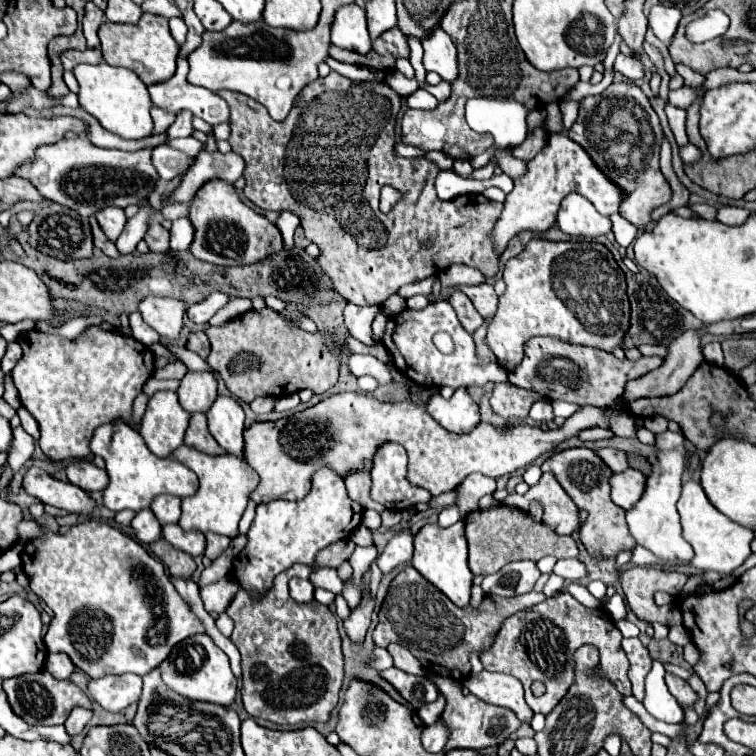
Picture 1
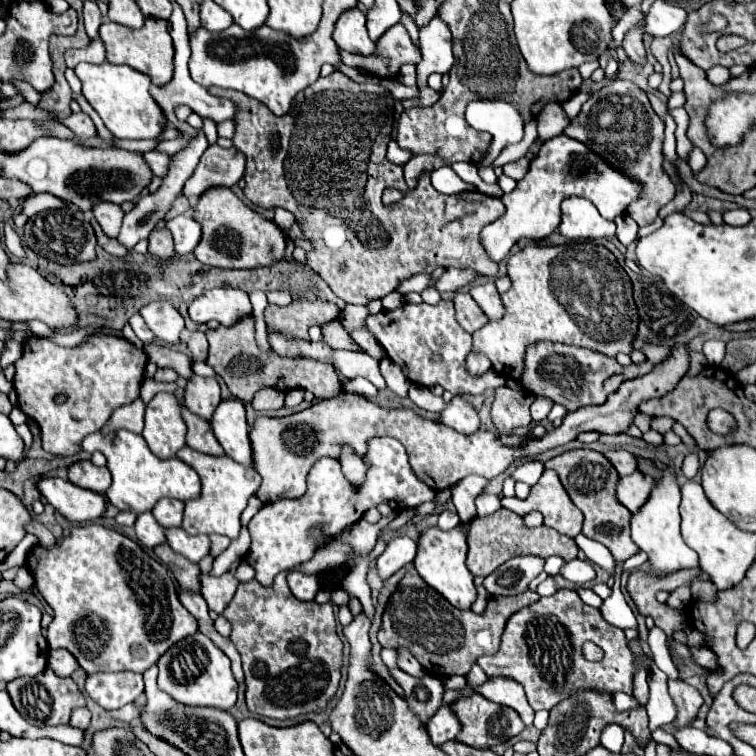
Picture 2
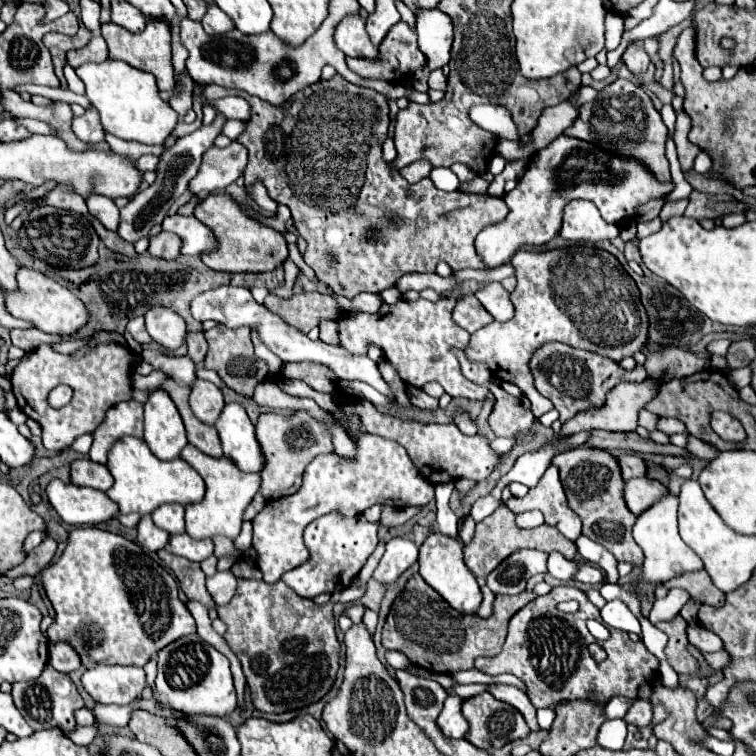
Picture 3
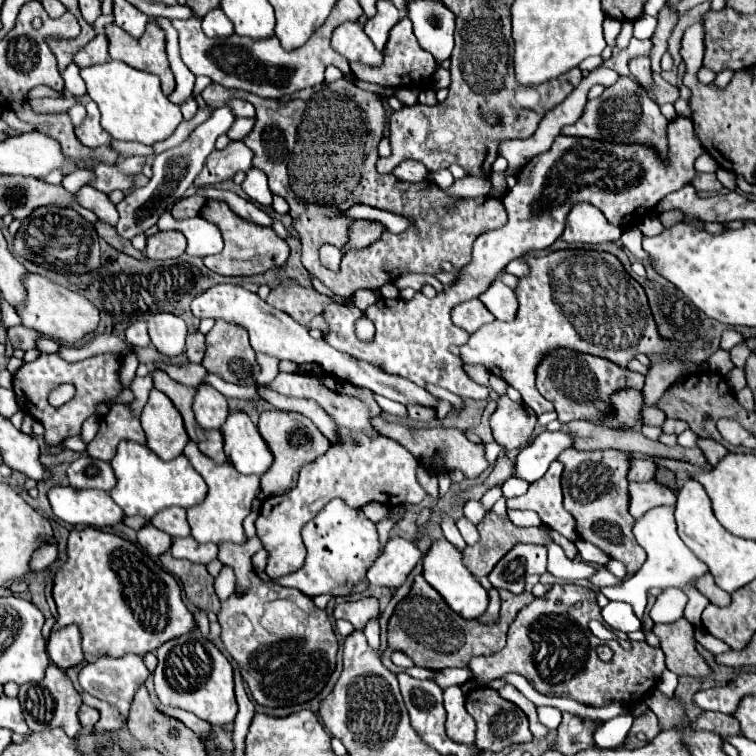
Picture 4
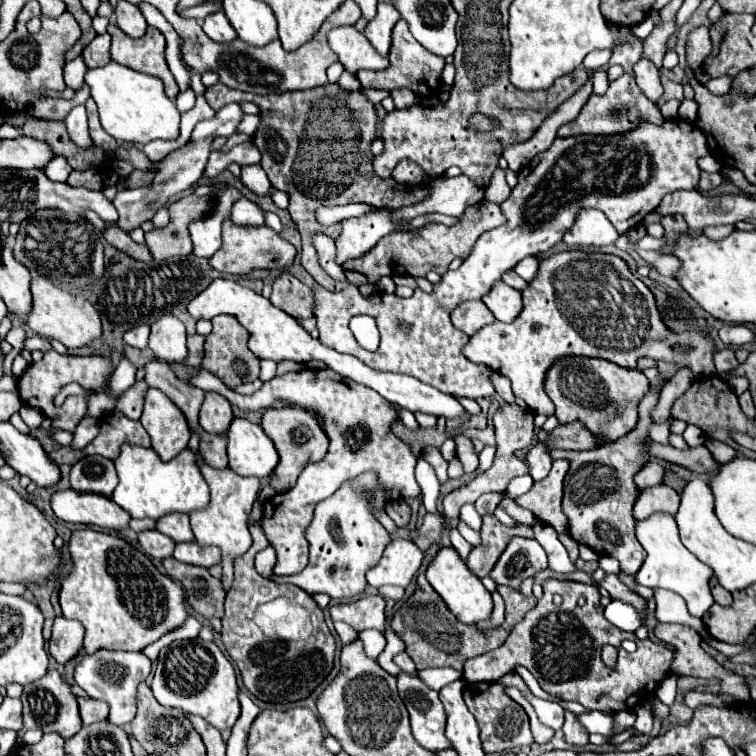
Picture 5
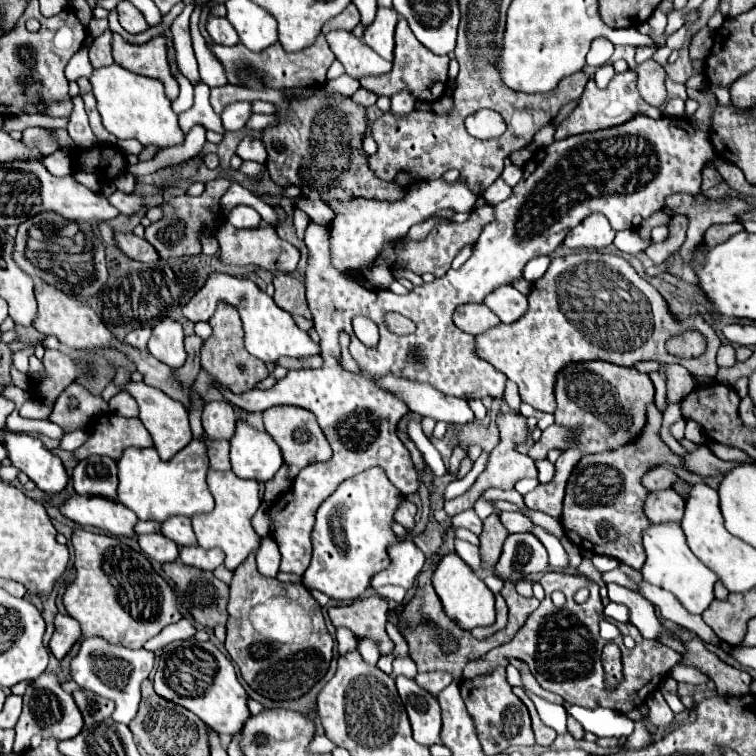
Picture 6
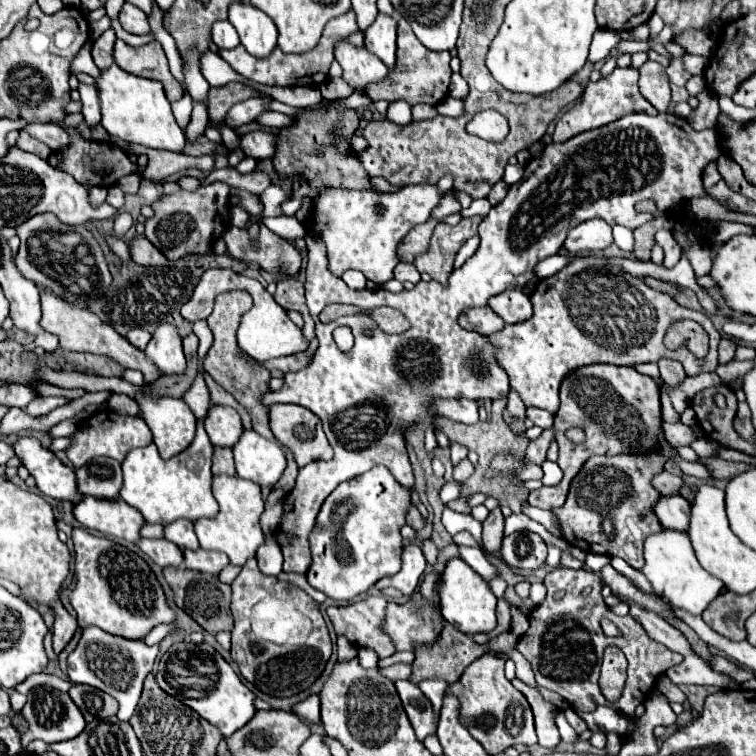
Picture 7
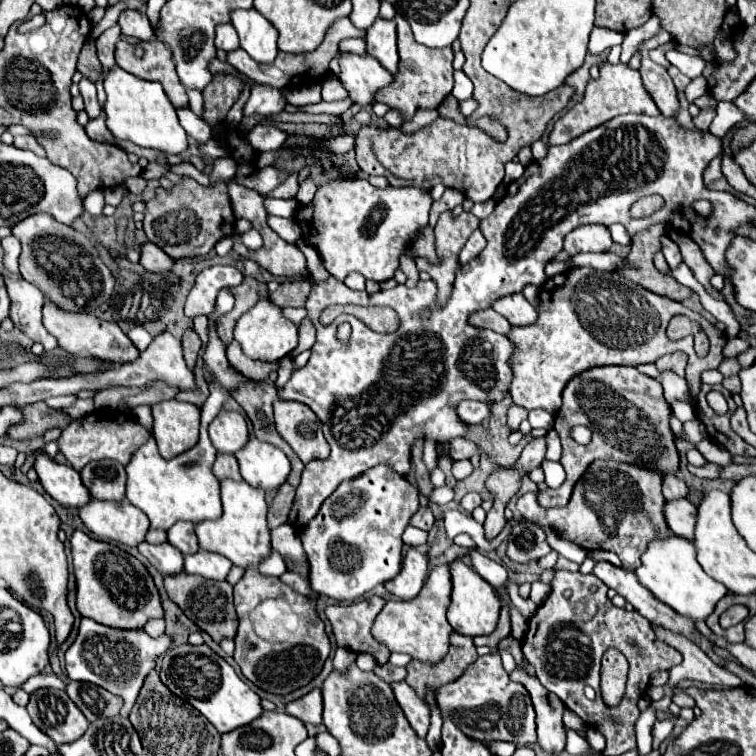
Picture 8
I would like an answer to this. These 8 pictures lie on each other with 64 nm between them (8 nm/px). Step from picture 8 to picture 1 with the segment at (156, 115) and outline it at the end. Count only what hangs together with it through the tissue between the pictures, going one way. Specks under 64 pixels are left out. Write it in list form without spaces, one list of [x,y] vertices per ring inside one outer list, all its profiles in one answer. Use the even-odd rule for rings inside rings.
[[[100,62],[96,66],[78,64],[74,68],[74,76],[80,84],[78,92],[80,106],[88,114],[92,114],[108,132],[114,132],[120,138],[130,138],[130,140],[152,136],[154,132],[154,122],[150,116],[152,100],[146,84],[140,80],[138,74],[134,74],[128,68],[114,68],[106,62]]]

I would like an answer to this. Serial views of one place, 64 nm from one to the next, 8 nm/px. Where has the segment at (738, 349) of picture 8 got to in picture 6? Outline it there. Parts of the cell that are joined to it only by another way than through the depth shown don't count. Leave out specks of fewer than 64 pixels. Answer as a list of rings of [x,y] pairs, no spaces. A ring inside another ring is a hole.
[[[722,344],[718,350],[718,366],[732,366],[736,364],[734,358],[734,346],[732,344]]]

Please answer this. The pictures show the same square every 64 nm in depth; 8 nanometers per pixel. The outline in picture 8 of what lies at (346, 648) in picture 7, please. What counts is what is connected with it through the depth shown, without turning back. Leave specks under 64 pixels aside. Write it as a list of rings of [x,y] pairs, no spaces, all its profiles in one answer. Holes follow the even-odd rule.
[[[338,648],[336,654],[334,654],[334,670],[340,670],[340,672],[346,672],[352,662],[356,662],[356,654],[352,650],[346,650],[346,648]]]

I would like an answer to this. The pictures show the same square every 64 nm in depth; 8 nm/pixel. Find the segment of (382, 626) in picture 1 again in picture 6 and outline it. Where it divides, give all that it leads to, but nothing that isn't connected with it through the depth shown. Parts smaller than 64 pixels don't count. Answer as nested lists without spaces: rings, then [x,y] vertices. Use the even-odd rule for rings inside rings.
[[[432,568],[424,570],[420,576],[418,576],[418,588],[416,588],[416,594],[414,598],[404,606],[402,614],[406,618],[406,624],[408,628],[404,630],[404,636],[408,640],[408,646],[410,646],[410,658],[416,662],[418,666],[418,672],[434,672],[434,670],[440,670],[440,672],[448,672],[452,674],[454,680],[460,680],[462,678],[462,670],[468,662],[472,660],[478,660],[480,656],[484,656],[486,652],[490,652],[492,648],[496,646],[502,646],[507,642],[510,642],[518,630],[518,626],[522,626],[528,618],[528,614],[532,610],[538,608],[538,600],[536,598],[524,598],[520,596],[516,590],[514,590],[514,584],[512,582],[506,582],[504,588],[502,588],[502,596],[510,608],[510,614],[508,614],[508,626],[504,630],[500,630],[486,638],[486,640],[476,640],[470,632],[462,630],[454,620],[450,620],[444,610],[442,610],[442,604],[440,604],[440,598],[436,596],[434,588],[432,588]]]

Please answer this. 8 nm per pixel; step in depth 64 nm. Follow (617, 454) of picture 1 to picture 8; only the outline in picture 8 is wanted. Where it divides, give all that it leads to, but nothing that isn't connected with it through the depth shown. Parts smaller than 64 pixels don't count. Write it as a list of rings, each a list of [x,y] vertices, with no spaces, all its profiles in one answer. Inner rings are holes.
[[[670,476],[670,478],[664,478],[664,482],[662,482],[662,494],[668,502],[672,502],[672,500],[678,500],[678,498],[686,498],[688,488],[680,478]]]

